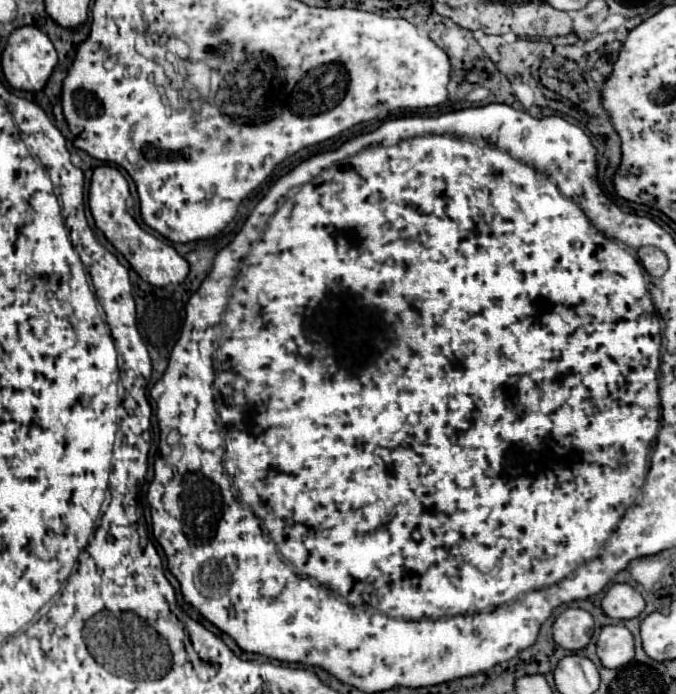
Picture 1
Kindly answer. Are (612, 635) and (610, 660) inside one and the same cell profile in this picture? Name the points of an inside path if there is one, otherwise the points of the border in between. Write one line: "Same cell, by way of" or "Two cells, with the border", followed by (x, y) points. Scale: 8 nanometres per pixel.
Same cell, by way of (609, 648)

